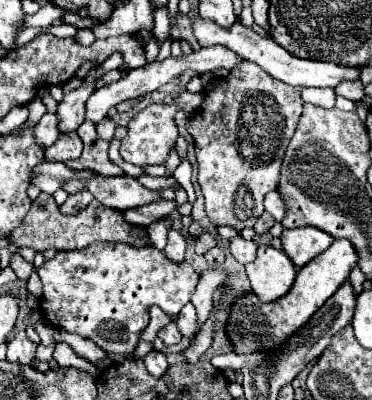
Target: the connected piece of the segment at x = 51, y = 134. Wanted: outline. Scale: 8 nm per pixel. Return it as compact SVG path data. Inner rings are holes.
M44 114L42 120L34 126L34 142L44 150L52 146L58 140L58 130L56 130L56 114Z

